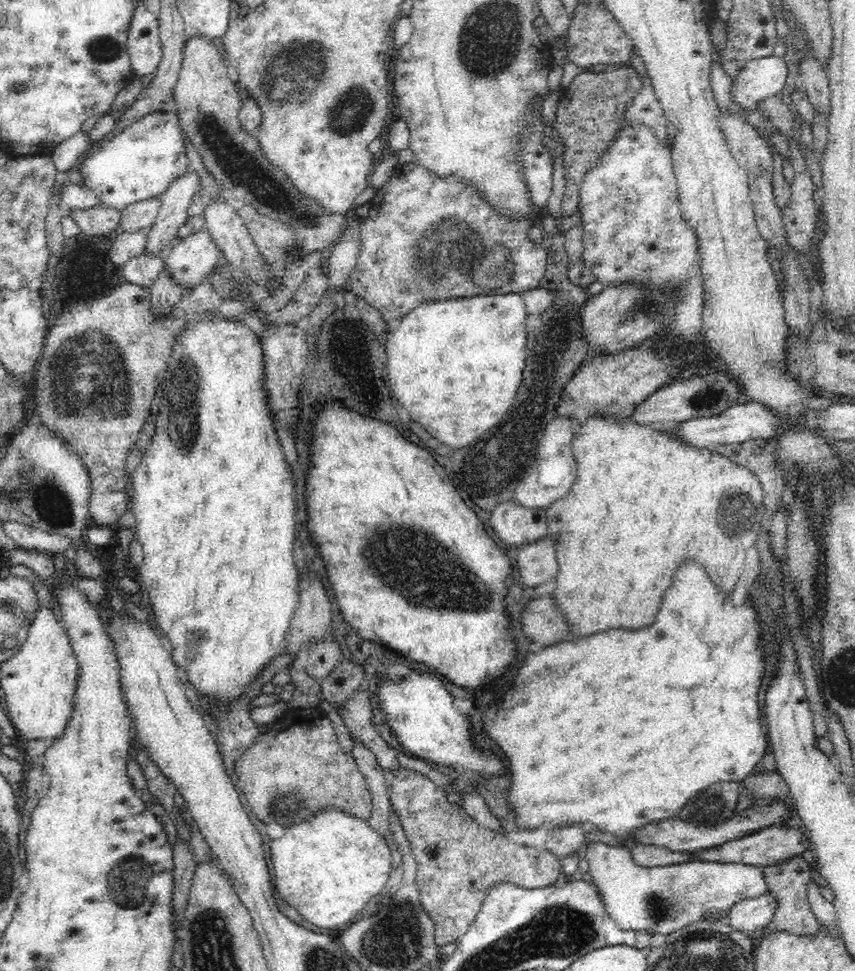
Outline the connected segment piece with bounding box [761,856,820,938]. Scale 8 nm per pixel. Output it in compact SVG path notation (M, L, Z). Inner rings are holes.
M793 857L792 860L784 862L780 865L770 865L764 868L766 887L768 892L773 892L778 898L778 910L776 916L764 928L764 935L761 938L766 938L766 934L771 929L784 929L792 933L813 933L820 922L816 919L808 903L807 887L813 880L810 877L811 869L808 863L804 861L804 857Z

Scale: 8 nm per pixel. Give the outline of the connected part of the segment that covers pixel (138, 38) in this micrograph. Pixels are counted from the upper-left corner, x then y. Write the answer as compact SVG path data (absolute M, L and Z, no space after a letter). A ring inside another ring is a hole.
M138 1L133 10L132 24L127 34L133 78L154 74L162 58L162 43L158 19Z

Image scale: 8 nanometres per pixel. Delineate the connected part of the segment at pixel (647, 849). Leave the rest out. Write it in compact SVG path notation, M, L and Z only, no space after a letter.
M635 844L629 846L632 850L634 862L638 866L652 868L653 866L670 866L671 864L682 864L683 862L694 861L697 853L672 852L659 846L650 844Z

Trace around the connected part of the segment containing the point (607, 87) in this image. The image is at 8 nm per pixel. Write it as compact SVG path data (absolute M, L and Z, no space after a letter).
M626 66L604 74L579 73L574 76L570 85L562 90L555 115L558 122L556 131L564 143L562 159L564 159L566 196L564 204L561 205L563 216L570 216L578 211L578 192L584 175L611 144L618 127L622 125L626 109L642 86L644 82L640 79L640 74L632 66Z

